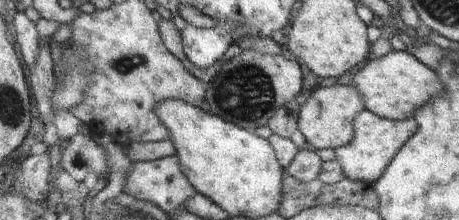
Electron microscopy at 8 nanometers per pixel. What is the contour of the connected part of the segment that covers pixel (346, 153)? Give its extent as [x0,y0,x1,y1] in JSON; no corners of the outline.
[335,110,418,183]

